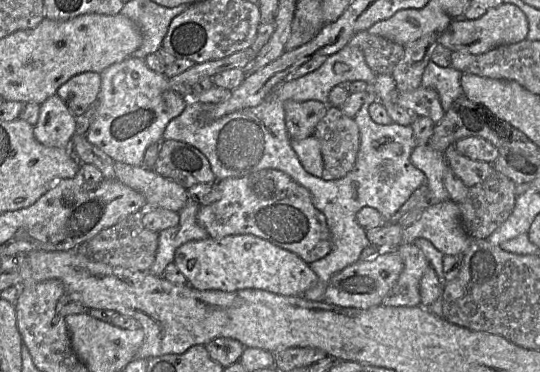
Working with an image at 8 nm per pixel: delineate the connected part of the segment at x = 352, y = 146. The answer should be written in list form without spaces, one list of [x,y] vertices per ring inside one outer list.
[[[329,106],[314,132],[321,145],[324,170],[321,176],[326,181],[341,179],[353,168],[360,146],[359,128],[353,118],[343,114],[340,108]]]

